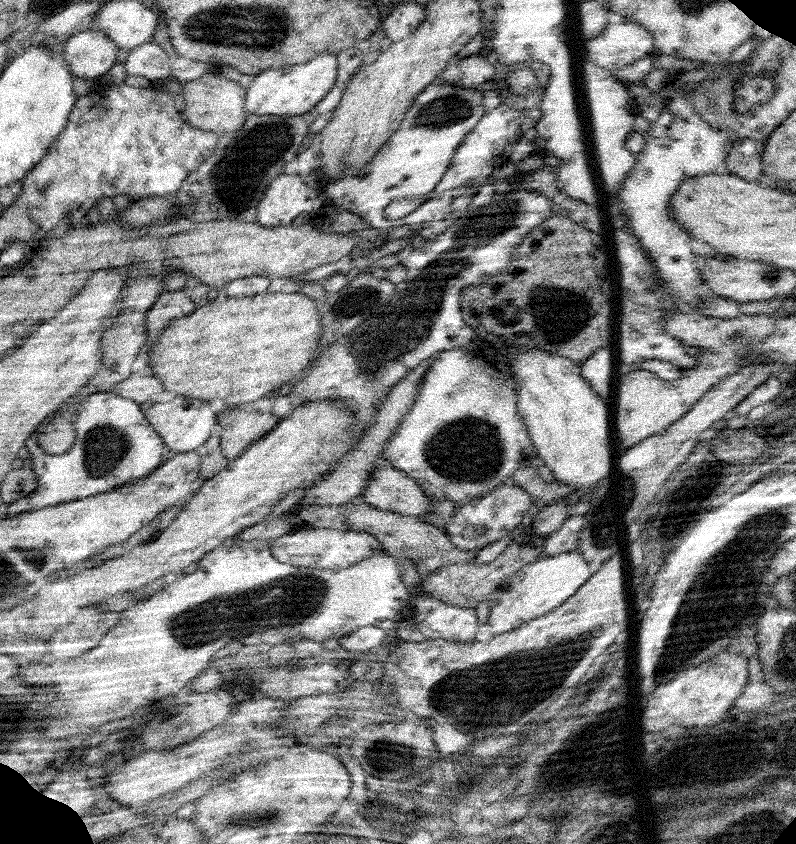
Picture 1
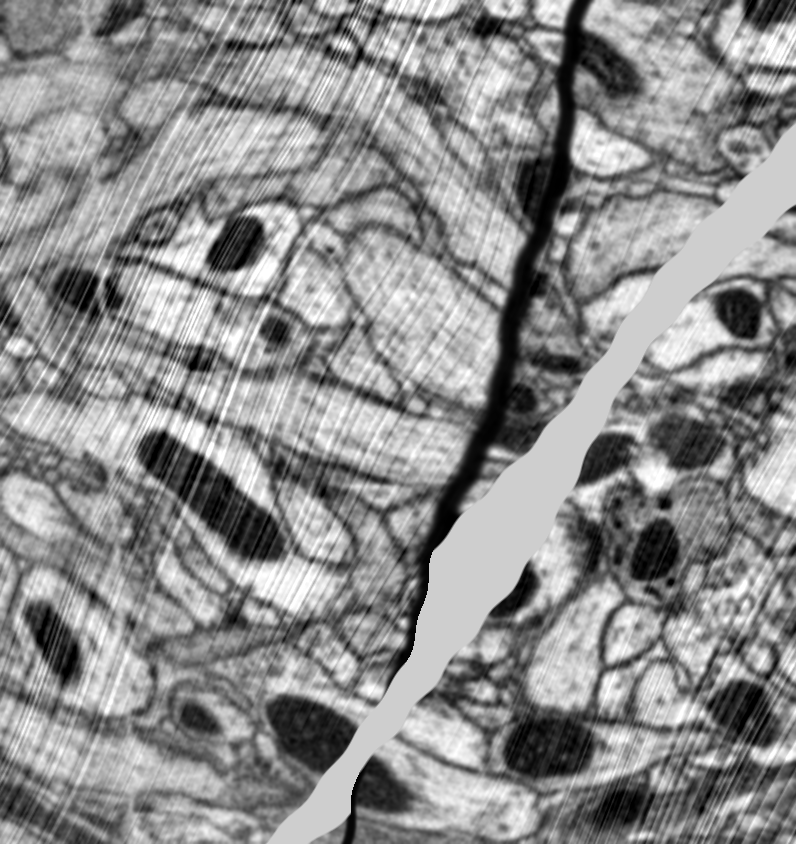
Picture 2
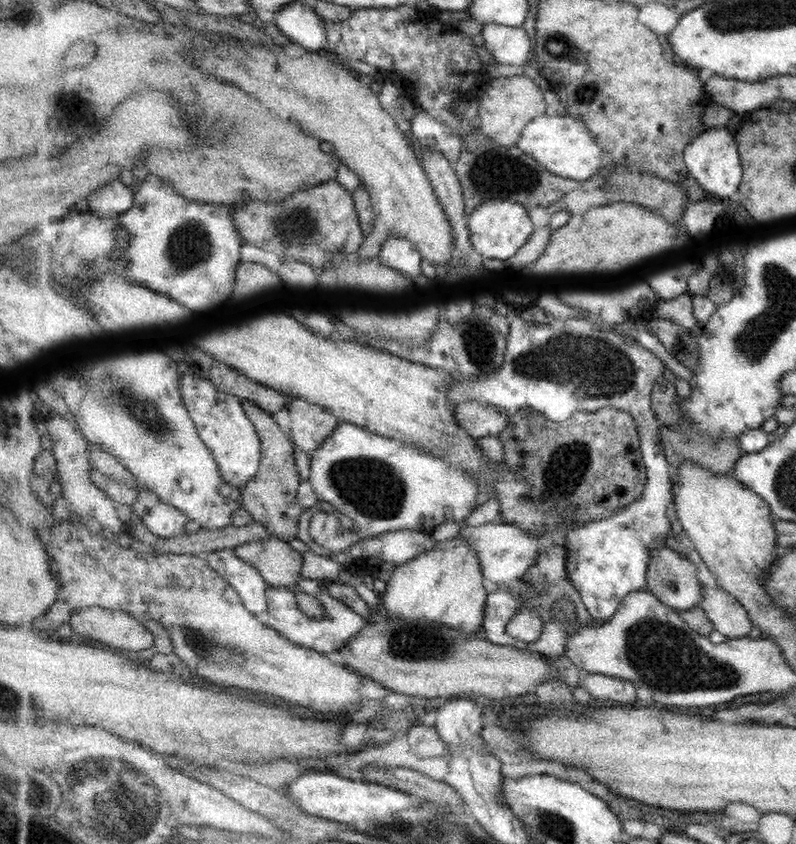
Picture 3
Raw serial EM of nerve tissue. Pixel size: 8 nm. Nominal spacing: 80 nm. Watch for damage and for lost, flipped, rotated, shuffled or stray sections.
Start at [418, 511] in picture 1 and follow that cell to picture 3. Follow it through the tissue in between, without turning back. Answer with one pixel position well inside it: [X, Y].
[310, 425]

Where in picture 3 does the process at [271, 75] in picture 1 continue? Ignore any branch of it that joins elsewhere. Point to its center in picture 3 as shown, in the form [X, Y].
[561, 145]

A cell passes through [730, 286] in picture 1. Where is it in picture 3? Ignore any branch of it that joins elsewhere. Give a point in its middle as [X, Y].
[731, 618]

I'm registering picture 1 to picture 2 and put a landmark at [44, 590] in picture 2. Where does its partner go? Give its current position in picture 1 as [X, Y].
[214, 804]

